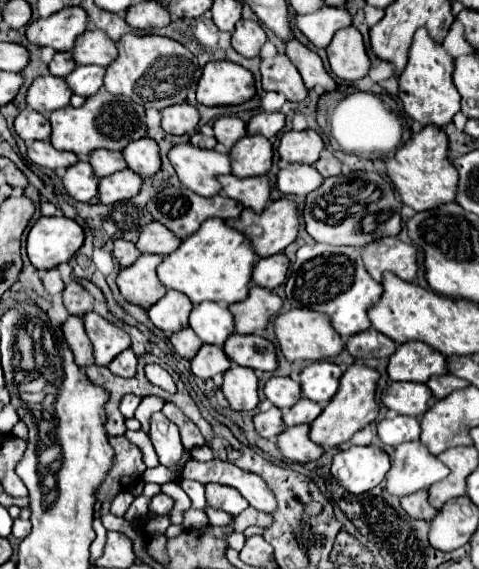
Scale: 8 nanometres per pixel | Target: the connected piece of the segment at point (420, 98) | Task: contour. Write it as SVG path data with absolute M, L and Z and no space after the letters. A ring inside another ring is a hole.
M417 29L409 51L409 61L399 75L399 99L403 101L405 113L421 125L433 123L437 127L445 127L447 123L451 123L453 115L459 111L459 91L451 81L451 73L453 57L441 43L429 37L427 29Z

